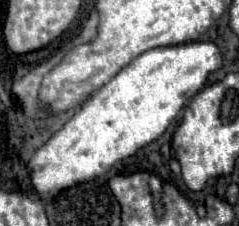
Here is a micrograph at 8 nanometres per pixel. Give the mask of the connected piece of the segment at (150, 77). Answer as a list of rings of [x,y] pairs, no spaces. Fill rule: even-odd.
[[[212,40],[162,46],[140,54],[90,96],[80,112],[30,158],[36,192],[46,200],[64,188],[106,174],[114,162],[154,142],[178,118],[188,100],[204,88],[208,76],[222,66],[222,50]]]

